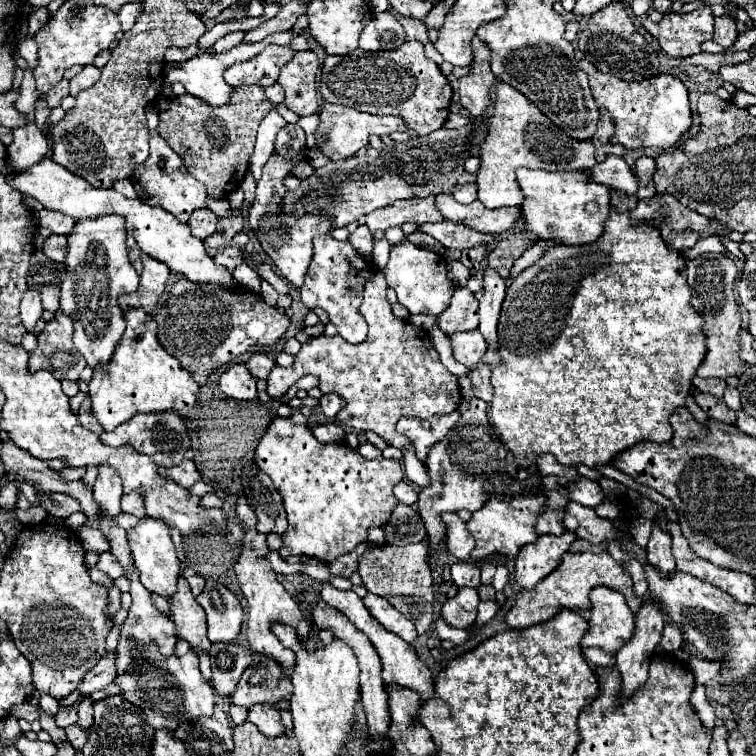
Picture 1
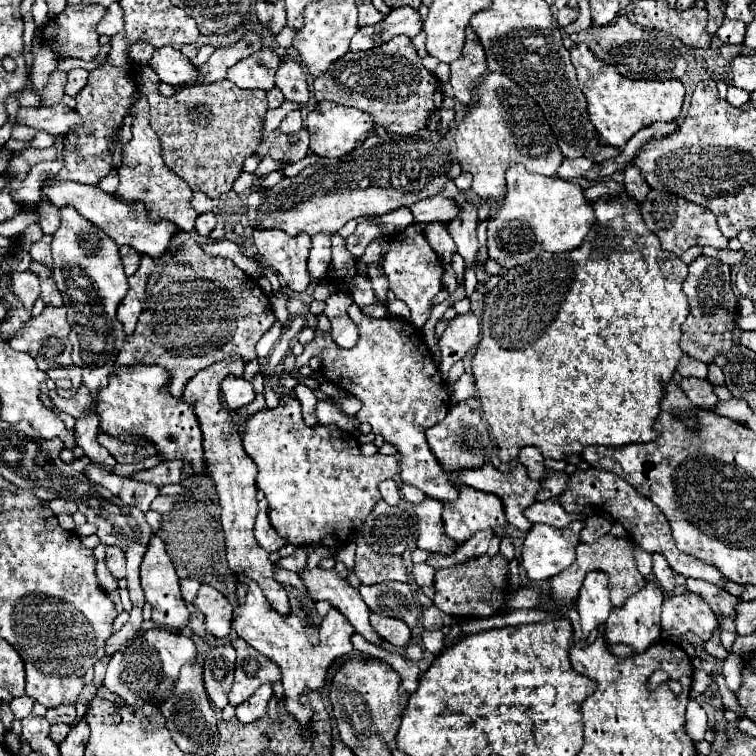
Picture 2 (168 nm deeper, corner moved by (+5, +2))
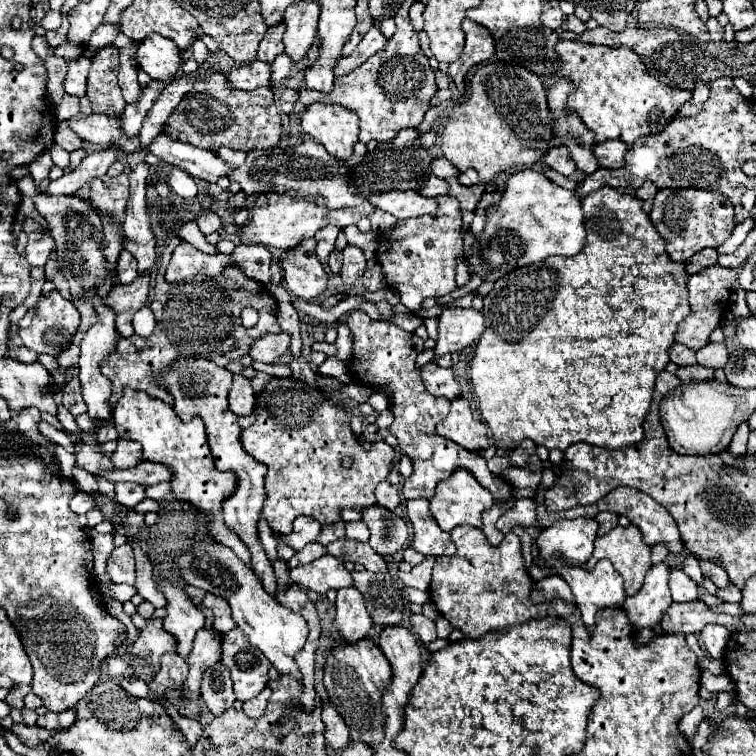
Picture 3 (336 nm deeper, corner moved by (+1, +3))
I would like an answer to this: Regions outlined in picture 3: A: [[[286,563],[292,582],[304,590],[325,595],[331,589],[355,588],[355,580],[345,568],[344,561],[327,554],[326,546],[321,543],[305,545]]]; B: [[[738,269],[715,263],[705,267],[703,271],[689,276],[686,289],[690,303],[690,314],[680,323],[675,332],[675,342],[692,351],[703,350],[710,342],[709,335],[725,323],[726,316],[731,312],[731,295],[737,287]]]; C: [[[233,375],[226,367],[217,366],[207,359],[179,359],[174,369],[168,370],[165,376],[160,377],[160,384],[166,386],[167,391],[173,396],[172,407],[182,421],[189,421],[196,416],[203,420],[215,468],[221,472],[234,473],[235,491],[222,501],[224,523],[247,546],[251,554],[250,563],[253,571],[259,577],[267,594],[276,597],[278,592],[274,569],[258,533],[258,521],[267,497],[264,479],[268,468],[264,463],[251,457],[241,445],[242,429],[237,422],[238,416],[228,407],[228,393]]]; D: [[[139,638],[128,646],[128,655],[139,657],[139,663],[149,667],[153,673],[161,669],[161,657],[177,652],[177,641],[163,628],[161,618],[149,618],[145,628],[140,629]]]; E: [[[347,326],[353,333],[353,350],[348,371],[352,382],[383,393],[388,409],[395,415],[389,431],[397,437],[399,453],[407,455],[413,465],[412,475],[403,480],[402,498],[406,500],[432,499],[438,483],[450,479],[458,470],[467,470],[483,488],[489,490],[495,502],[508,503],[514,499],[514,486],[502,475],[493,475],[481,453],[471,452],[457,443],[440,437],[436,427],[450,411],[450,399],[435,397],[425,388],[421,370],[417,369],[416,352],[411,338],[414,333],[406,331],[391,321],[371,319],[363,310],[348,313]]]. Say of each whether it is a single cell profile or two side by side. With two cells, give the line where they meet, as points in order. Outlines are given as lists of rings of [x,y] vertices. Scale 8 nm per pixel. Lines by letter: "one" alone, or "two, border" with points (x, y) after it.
A: two, border (326, 554), (322, 554), (310, 562), (294, 566), (290, 569)
B: one
C: one
D: one
E: one

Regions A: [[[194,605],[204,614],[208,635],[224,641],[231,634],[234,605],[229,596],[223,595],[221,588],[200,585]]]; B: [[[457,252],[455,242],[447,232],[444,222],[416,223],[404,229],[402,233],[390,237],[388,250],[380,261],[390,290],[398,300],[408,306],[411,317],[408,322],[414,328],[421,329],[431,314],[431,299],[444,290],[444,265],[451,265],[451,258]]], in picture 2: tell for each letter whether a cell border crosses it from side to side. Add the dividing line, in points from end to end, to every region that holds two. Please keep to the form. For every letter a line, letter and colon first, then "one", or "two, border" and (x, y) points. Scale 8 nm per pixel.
A: one
B: two, border (424, 225), (423, 232), (426, 240), (444, 264)

